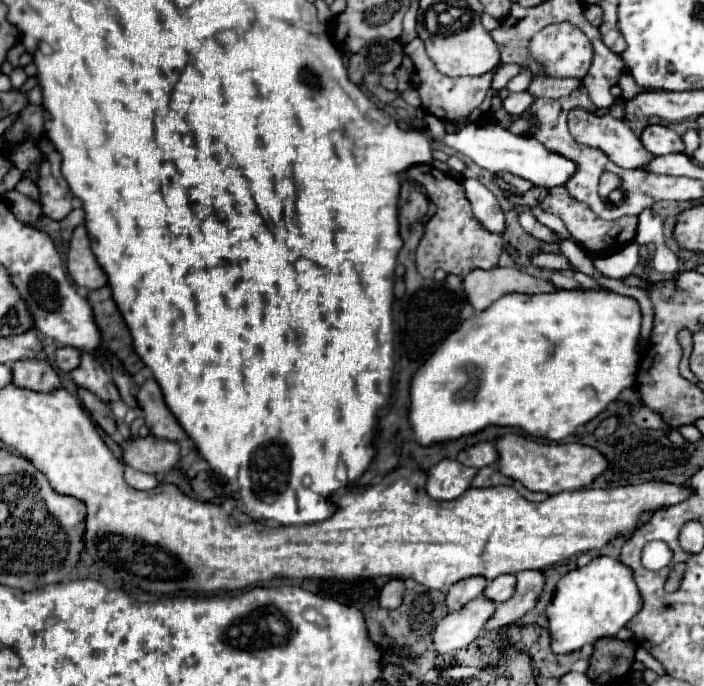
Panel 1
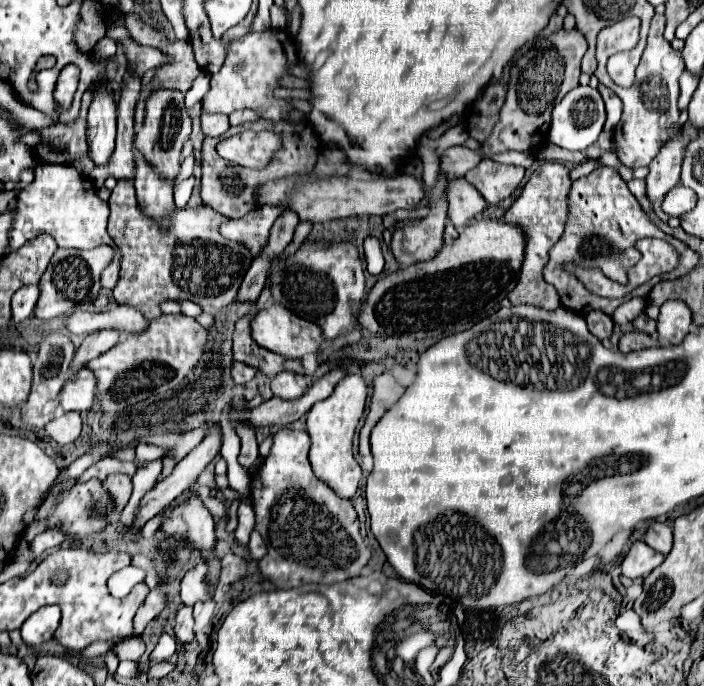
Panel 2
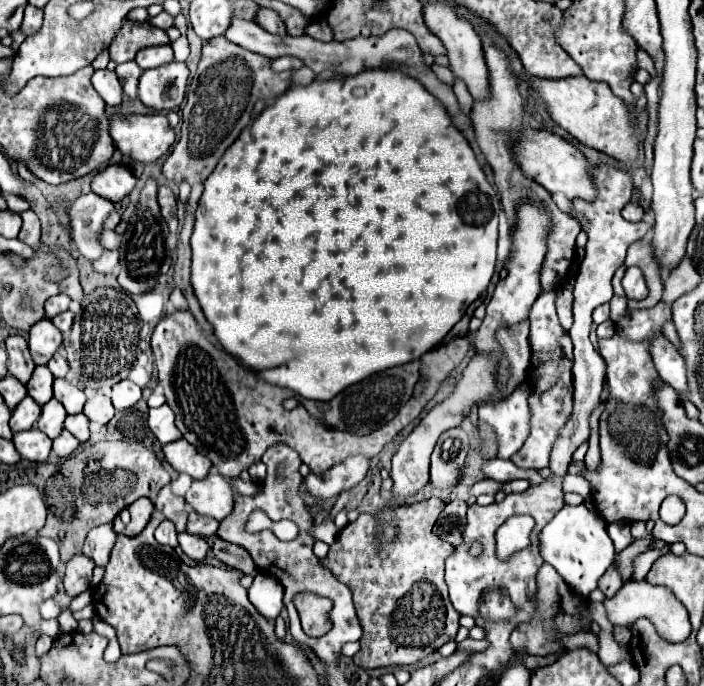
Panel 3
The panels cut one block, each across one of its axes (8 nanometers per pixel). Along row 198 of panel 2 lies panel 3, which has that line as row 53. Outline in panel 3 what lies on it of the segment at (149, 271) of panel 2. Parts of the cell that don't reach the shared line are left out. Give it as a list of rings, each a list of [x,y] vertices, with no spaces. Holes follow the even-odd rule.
[[[126,20],[122,24],[122,28],[118,30],[114,42],[110,44],[108,52],[110,52],[110,60],[120,64],[120,62],[134,60],[136,52],[142,48],[162,46],[162,44],[170,44],[170,38],[164,30],[158,30],[158,28],[150,26],[148,22]]]

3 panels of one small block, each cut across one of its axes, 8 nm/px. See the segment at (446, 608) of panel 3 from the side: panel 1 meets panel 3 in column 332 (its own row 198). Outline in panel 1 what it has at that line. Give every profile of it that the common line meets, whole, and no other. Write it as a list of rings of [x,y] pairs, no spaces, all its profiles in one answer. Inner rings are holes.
[[[558,186],[554,190],[548,190],[546,198],[542,200],[540,208],[544,212],[550,212],[554,216],[558,216],[566,230],[580,242],[580,246],[590,252],[590,254],[610,254],[610,252],[616,252],[618,248],[626,246],[628,242],[634,240],[636,236],[636,228],[638,228],[638,218],[636,216],[624,216],[624,218],[618,218],[618,220],[602,220],[600,216],[596,216],[584,202],[578,202],[574,200],[568,190],[564,186]]]

